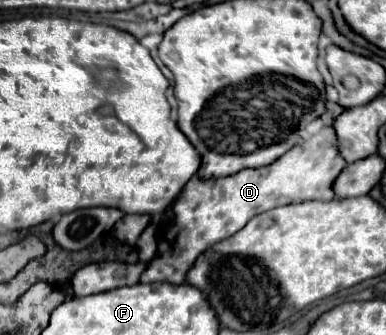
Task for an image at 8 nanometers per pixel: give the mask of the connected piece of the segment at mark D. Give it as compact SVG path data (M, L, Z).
M323 127L317 135L313 135L303 145L295 145L281 159L271 165L257 169L243 169L235 175L227 175L221 179L199 179L197 175L185 185L177 201L173 203L175 213L175 235L167 235L159 245L157 255L147 265L141 275L141 283L185 283L189 267L193 267L195 259L209 249L213 243L219 243L239 229L247 225L247 221L263 211L301 203L301 201L329 201L335 197L333 181L339 171L345 169L347 161L341 159L337 151L337 135L333 127Z

